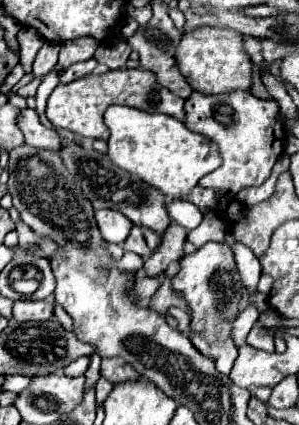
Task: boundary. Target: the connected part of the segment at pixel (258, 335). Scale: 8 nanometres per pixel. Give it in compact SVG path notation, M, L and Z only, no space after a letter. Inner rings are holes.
M253 326L251 332L249 332L249 338L247 342L253 346L253 348L259 348L259 350L265 350L265 352L274 352L274 336L271 336L265 328L261 326Z

